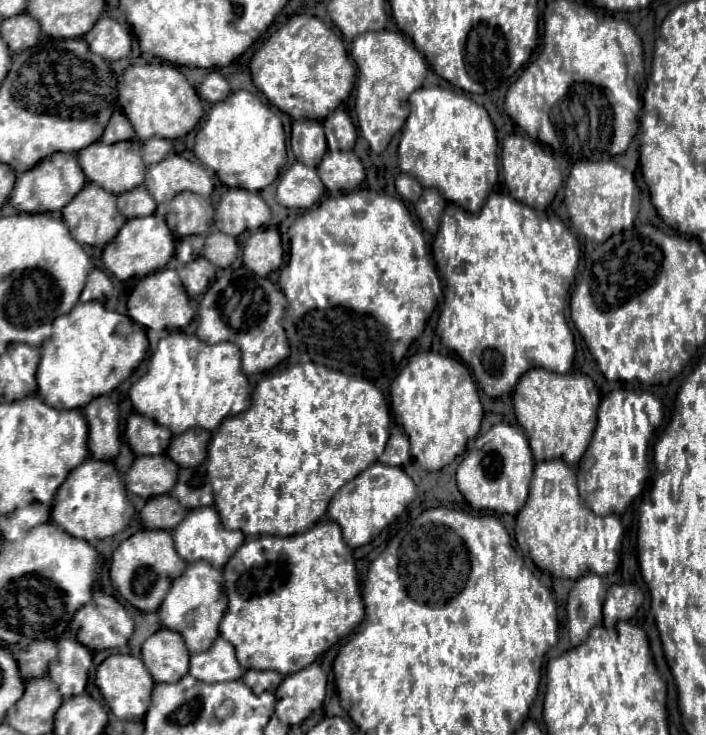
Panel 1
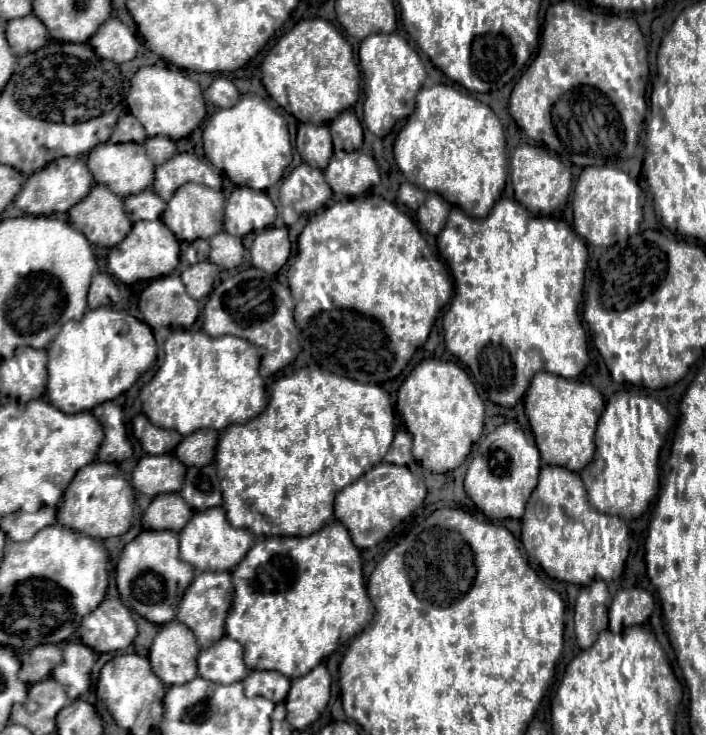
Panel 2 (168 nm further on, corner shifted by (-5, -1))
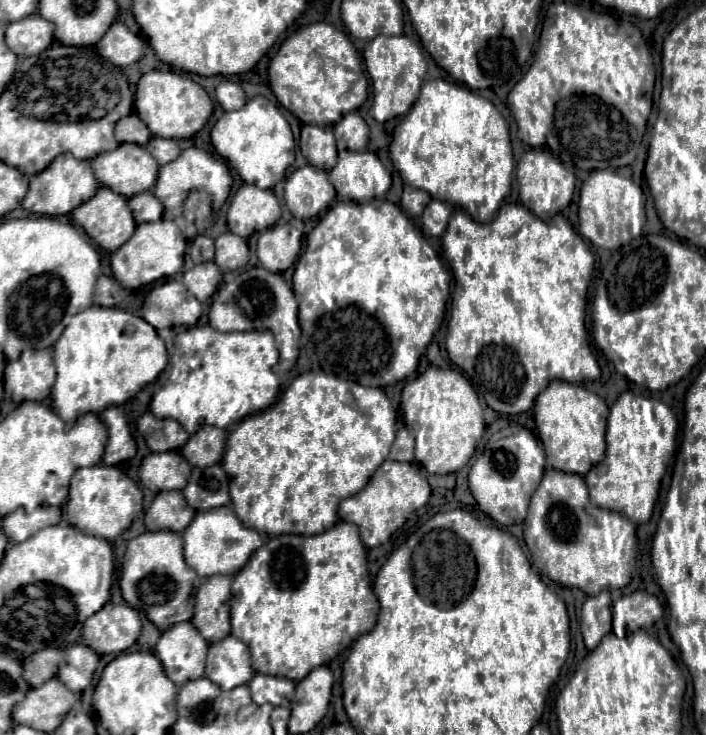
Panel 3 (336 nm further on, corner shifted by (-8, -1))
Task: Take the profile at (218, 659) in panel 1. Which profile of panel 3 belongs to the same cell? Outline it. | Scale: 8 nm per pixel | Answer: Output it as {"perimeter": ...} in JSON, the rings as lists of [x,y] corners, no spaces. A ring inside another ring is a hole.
{"perimeter":[[[227,636],[209,646],[205,678],[221,686],[223,690],[247,684],[253,674],[255,670],[251,668],[249,648],[239,638]]]}

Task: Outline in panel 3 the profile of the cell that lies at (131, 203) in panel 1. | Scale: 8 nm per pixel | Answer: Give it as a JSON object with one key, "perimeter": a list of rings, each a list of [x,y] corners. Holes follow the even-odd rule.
{"perimeter":[[[153,192],[135,194],[133,198],[129,198],[129,208],[131,208],[137,224],[155,222],[155,220],[161,220],[161,216],[163,216],[163,204],[155,198]]]}

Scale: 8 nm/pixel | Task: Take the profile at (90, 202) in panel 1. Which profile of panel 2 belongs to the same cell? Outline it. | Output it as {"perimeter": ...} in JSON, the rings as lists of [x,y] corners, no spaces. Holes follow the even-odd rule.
{"perimeter":[[[94,184],[90,194],[68,210],[68,218],[92,244],[104,248],[120,244],[132,228],[122,198],[104,184]]]}

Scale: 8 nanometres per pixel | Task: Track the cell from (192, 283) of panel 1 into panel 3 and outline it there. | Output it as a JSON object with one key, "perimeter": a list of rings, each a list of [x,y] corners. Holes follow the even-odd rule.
{"perimeter":[[[201,262],[183,274],[183,284],[187,292],[199,302],[211,298],[219,282],[221,282],[221,272],[213,262]]]}

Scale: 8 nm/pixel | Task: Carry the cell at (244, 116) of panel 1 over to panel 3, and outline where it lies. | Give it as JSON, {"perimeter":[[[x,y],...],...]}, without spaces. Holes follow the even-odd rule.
{"perimeter":[[[265,96],[251,98],[241,110],[225,112],[211,130],[211,144],[215,144],[215,152],[237,170],[243,182],[259,188],[273,188],[295,162],[295,142],[289,122]]]}

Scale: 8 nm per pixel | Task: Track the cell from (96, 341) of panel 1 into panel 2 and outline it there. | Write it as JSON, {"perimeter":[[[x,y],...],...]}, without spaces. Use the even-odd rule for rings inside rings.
{"perimeter":[[[113,306],[86,310],[82,320],[66,322],[48,348],[46,398],[66,414],[92,410],[126,392],[156,358],[158,346],[144,322]]]}

